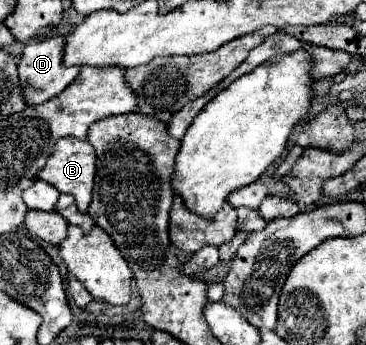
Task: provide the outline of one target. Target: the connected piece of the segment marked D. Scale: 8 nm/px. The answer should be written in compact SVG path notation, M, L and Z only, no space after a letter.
M49 37L43 41L31 41L23 47L17 69L23 87L23 99L27 105L39 105L57 97L77 77L81 67L63 65L63 45L65 45L65 37Z

